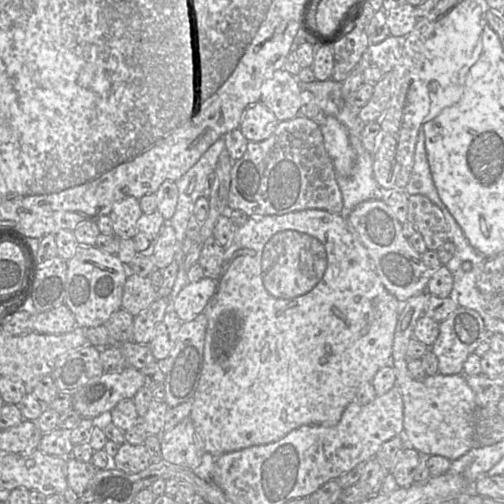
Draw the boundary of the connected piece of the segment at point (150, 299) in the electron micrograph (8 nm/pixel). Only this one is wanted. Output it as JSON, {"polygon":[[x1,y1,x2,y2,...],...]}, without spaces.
{"polygon":[[129,273,123,288,121,307,132,316,146,310,156,299,156,289,148,277]]}

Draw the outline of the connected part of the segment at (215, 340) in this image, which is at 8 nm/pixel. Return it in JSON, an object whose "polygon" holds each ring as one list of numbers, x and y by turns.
{"polygon":[[305,209,282,215,250,217,244,225,237,228,233,240,225,247,223,267,215,294,203,311,208,321,204,366,189,418,193,421,206,452,217,458,225,453,276,442,303,425,336,425,345,408,354,402,360,385,371,382,379,369,390,364,400,307,401,302,380,281,365,247,349,224,345,213]]}

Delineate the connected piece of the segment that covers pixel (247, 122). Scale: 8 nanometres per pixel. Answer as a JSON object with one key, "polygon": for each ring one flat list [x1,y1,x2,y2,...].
{"polygon":[[259,101,244,110,239,129,249,142,261,142,274,133,278,123,275,115]]}

